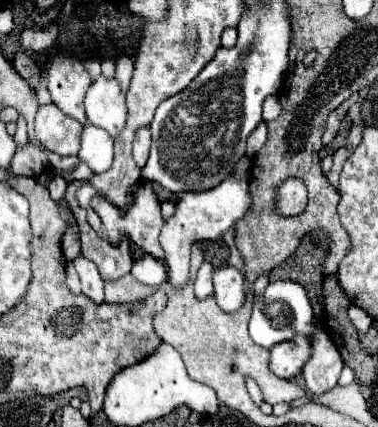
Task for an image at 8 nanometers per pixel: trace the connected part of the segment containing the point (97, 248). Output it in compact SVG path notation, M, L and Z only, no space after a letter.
M74 182L74 184L68 184L68 188L66 188L66 200L74 206L74 216L80 224L80 232L82 232L82 256L98 266L102 280L106 280L106 282L118 280L118 278L126 276L132 268L130 248L128 248L128 244L112 246L108 240L102 240L90 228L90 224L86 222L84 208L80 208L78 200L76 200L76 190L82 184L84 182Z

